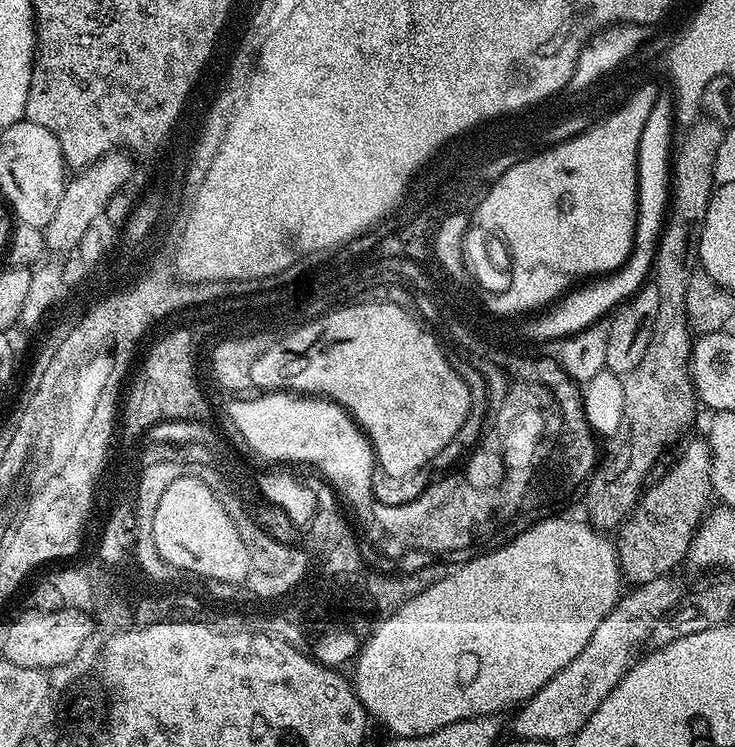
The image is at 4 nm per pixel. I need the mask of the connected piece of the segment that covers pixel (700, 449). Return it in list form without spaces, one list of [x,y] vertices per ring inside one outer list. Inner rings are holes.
[[[707,439],[692,440],[680,452],[680,457],[661,474],[657,475],[641,492],[636,507],[632,510],[632,515],[620,525],[618,529],[618,539],[615,541],[616,552],[620,555],[620,570],[625,581],[629,580],[629,585],[635,586],[654,582],[654,578],[675,573],[675,568],[687,561],[688,548],[692,545],[692,539],[696,529],[700,526],[700,521],[704,519],[714,500],[712,491],[712,478],[710,476],[710,466],[712,465],[712,451]]]

